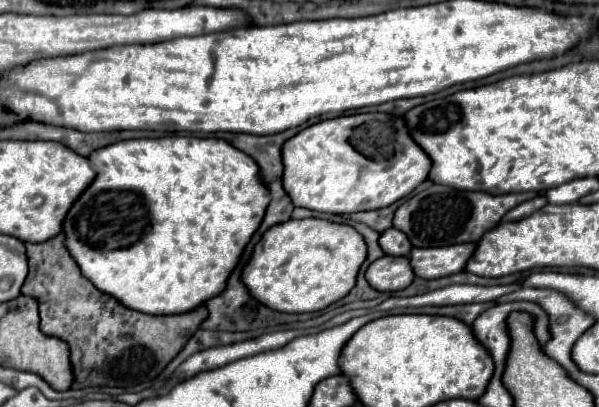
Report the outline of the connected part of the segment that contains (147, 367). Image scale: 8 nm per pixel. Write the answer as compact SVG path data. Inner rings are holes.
M63 234L41 244L27 244L27 256L29 276L21 292L37 296L41 332L69 342L75 374L73 388L133 386L145 380L155 380L183 350L207 316L205 306L177 316L151 316L123 308L121 302L97 290L81 274L73 256L69 256L69 250L65 248Z

